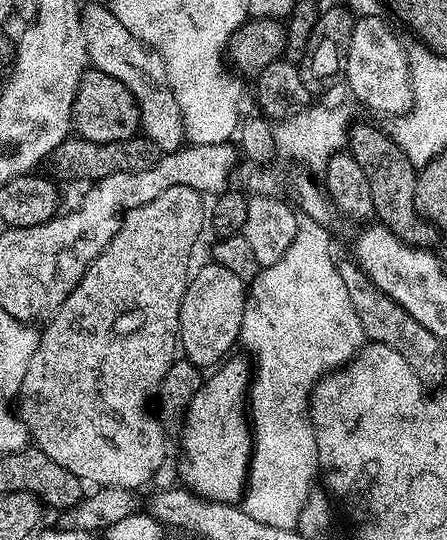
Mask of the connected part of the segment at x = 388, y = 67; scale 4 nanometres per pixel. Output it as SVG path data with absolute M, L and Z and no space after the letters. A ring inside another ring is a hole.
M360 16L356 18L354 32L350 36L350 52L346 60L344 78L352 89L352 94L364 106L387 116L399 116L412 109L412 77L408 67L408 51L405 43L396 39L396 34L383 22L380 16Z

